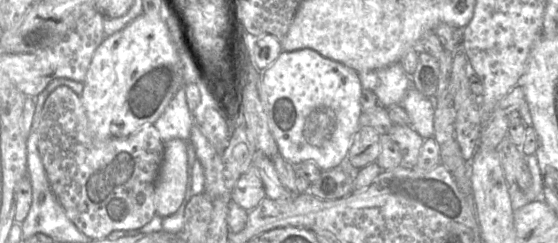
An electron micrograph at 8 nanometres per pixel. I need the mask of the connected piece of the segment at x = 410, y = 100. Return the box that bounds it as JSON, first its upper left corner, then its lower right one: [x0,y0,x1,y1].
[401,86,434,140]

